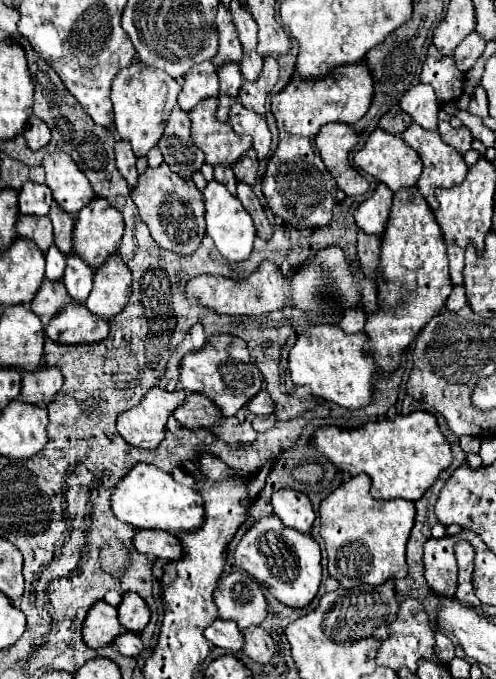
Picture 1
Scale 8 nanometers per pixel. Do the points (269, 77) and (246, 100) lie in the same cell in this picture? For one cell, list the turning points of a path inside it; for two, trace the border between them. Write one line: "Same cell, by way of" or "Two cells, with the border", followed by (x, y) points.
Same cell, by way of (252, 100)

